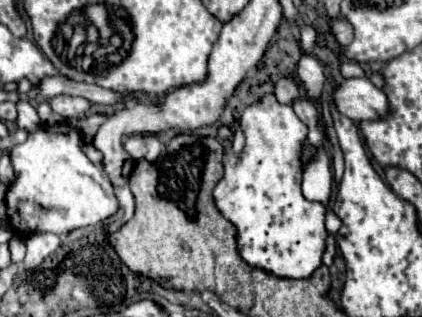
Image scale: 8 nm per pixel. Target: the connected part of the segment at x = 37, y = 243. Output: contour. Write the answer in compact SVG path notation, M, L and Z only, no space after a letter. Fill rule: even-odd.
M40 233L36 237L26 239L26 257L24 257L24 271L34 271L40 263L58 249L60 237L54 233Z

